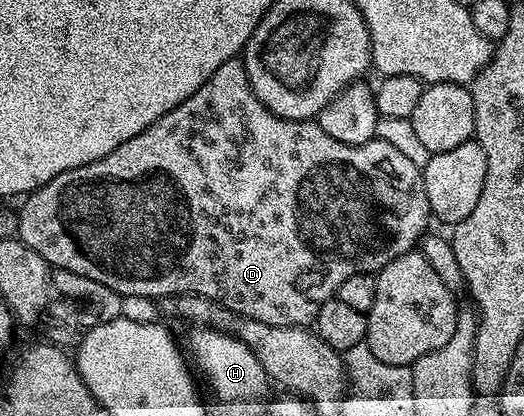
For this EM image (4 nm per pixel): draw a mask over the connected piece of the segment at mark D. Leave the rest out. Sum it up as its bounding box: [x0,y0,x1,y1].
[17,57,433,328]

